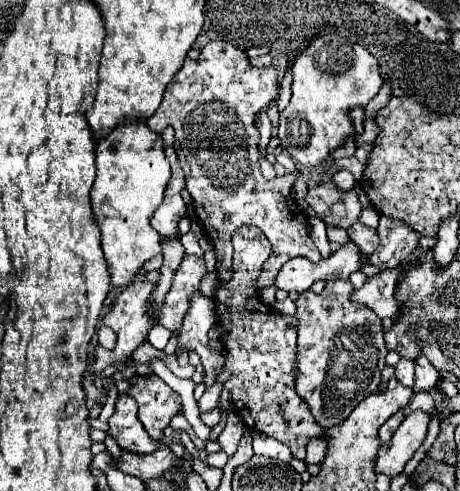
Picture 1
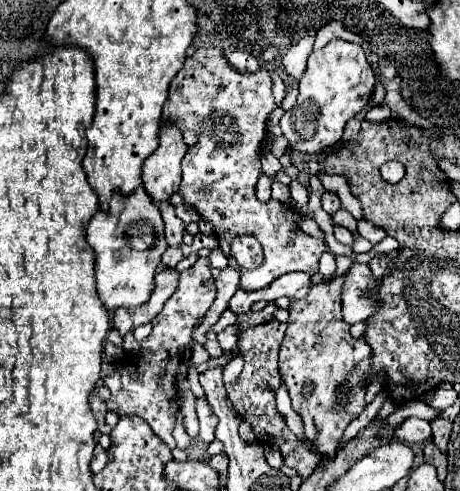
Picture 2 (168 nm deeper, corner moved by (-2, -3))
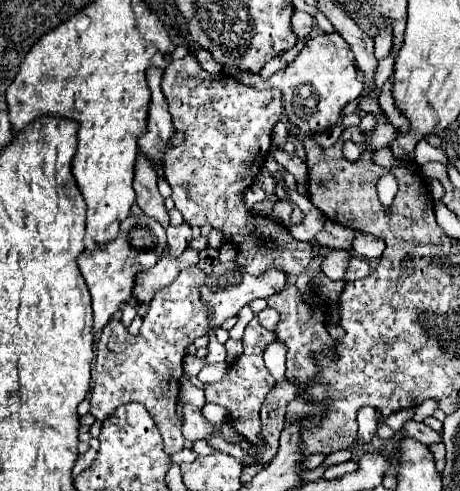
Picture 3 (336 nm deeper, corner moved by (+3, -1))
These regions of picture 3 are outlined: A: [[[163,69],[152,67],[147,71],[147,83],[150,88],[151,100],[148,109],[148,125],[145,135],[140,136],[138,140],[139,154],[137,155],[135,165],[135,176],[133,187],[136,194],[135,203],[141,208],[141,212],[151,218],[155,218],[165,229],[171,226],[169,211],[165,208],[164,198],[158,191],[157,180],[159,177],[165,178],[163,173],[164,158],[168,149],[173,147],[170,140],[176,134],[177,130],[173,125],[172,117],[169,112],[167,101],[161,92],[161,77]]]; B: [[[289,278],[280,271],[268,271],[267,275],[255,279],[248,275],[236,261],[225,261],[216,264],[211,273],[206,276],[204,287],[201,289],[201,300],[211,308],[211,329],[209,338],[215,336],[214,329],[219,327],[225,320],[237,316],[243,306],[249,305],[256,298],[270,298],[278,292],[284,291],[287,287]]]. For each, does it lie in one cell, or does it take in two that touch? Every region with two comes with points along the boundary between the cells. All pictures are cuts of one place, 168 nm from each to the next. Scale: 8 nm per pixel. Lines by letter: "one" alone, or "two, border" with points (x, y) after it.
A: two, border (139, 153), (147, 159), (159, 176)
B: one

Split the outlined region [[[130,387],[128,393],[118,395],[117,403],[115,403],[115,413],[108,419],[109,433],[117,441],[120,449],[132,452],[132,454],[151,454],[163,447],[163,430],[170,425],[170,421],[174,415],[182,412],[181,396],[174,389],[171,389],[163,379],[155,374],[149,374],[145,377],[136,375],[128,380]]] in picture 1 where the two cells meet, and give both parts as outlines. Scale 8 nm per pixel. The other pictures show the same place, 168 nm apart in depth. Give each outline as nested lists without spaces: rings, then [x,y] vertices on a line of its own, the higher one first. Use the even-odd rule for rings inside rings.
[[[152,373],[145,377],[136,375],[130,377],[128,381],[131,384],[128,395],[131,395],[131,398],[136,402],[139,422],[143,424],[151,439],[163,441],[163,430],[170,425],[169,422],[174,415],[182,412],[181,396],[171,389],[163,379]]]
[[[128,393],[118,395],[115,413],[108,419],[109,433],[117,441],[120,449],[132,454],[151,454],[160,450],[165,443],[154,441],[139,422],[136,402]]]

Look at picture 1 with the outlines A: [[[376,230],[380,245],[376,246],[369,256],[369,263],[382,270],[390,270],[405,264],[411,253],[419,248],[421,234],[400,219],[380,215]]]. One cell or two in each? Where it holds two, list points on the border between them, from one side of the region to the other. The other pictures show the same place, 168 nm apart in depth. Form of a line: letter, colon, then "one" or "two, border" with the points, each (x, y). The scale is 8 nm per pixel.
A: one

